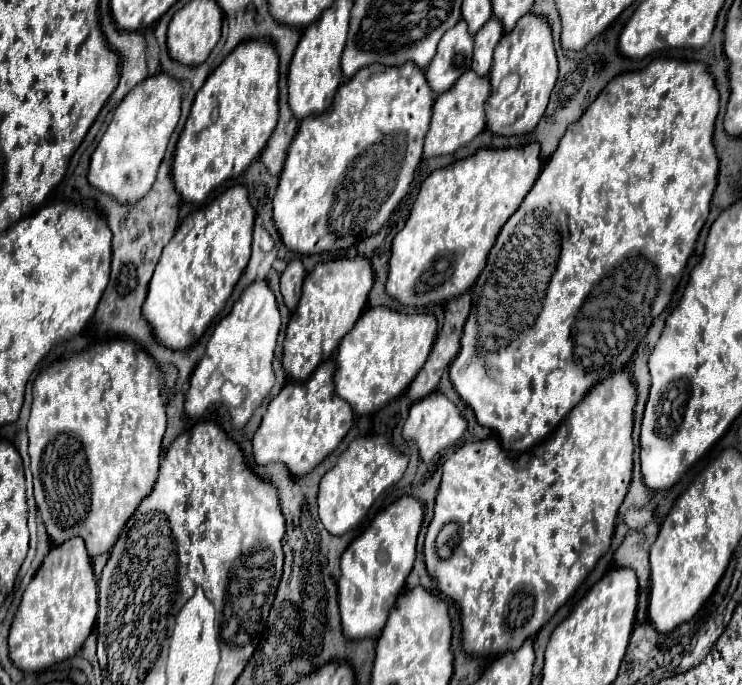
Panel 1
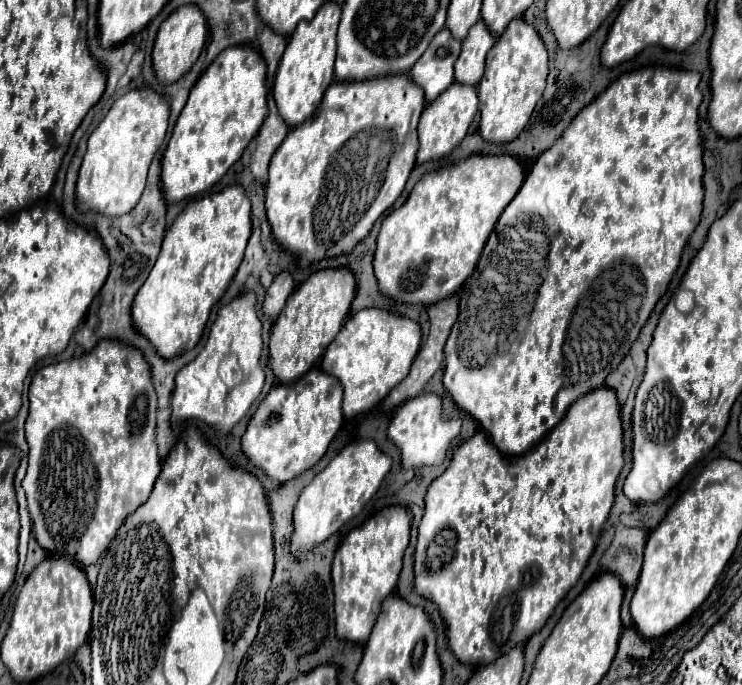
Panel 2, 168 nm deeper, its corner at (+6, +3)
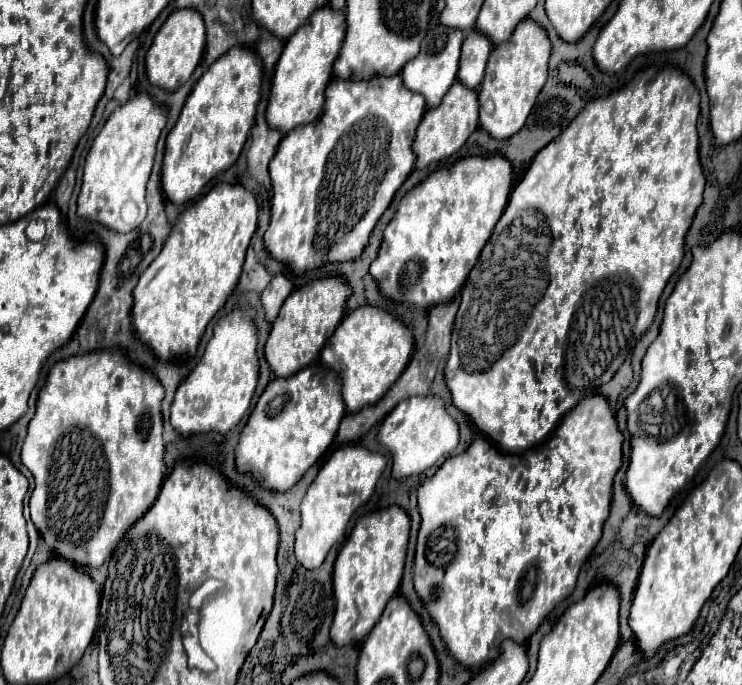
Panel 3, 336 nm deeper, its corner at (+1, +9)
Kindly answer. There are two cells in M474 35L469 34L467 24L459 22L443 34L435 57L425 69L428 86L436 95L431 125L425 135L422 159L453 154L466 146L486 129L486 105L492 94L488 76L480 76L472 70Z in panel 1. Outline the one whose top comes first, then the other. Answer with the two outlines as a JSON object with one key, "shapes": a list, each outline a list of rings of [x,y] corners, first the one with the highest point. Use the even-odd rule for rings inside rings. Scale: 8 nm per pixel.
{"shapes":[[[[459,22],[443,34],[435,57],[425,69],[428,86],[435,95],[443,94],[455,82],[472,69],[474,54],[474,35],[469,34],[467,24]]],[[[470,69],[447,92],[436,95],[431,125],[425,135],[422,159],[453,154],[483,132],[486,129],[486,105],[492,92],[489,75],[480,76]]]]}

